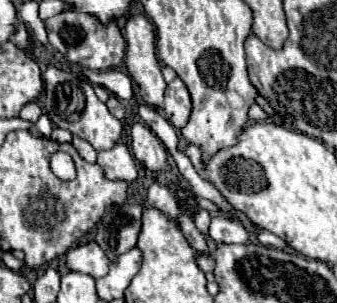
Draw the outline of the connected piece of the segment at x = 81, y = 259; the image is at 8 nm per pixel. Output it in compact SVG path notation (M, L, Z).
M83 242L67 252L67 266L69 270L91 274L97 280L107 274L109 258L97 242Z

